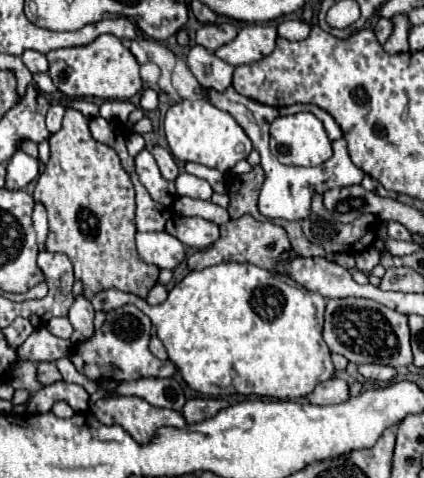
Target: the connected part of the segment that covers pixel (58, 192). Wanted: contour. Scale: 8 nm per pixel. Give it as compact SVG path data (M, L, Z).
M68 108L64 114L62 128L50 136L50 160L44 168L44 172L38 176L36 188L34 188L34 200L42 202L48 210L48 222L50 222L50 232L46 240L46 250L48 252L62 252L70 258L74 266L74 276L84 284L84 296L90 300L94 294L102 290L124 290L132 292L140 298L146 298L150 288L158 280L158 266L146 264L140 260L136 246L134 246L134 186L130 176L120 164L118 154L108 148L106 144L100 144L92 138L88 130L88 118L74 110Z

